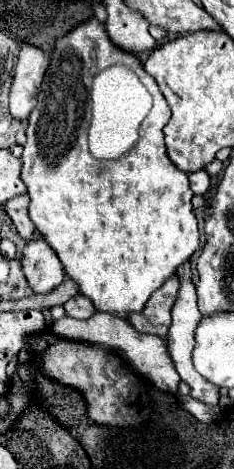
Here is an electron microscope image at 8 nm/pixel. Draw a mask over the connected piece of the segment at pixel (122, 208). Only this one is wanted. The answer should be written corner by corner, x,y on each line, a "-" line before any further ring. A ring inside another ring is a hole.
93,17
55,41
51,63
39,91
39,103
27,119
27,143
23,145
25,151
21,155
21,181
31,197
31,221
55,249
65,273
79,283
79,293
89,297
97,311
107,311
111,315
119,315
121,319
125,319
131,311
143,309
151,293
159,289
159,285
163,285
163,281
199,249
199,229
191,207
193,191
189,189
187,173
179,171
165,153
161,129
169,117
171,109
155,79
145,73
135,55
115,47
115,43
109,41
105,25
-
111,65
127,65
139,73
139,79
153,95
153,109
139,129
139,143
135,149
123,153
119,159
99,161
91,155
87,143
87,129
91,121
89,91
93,77

